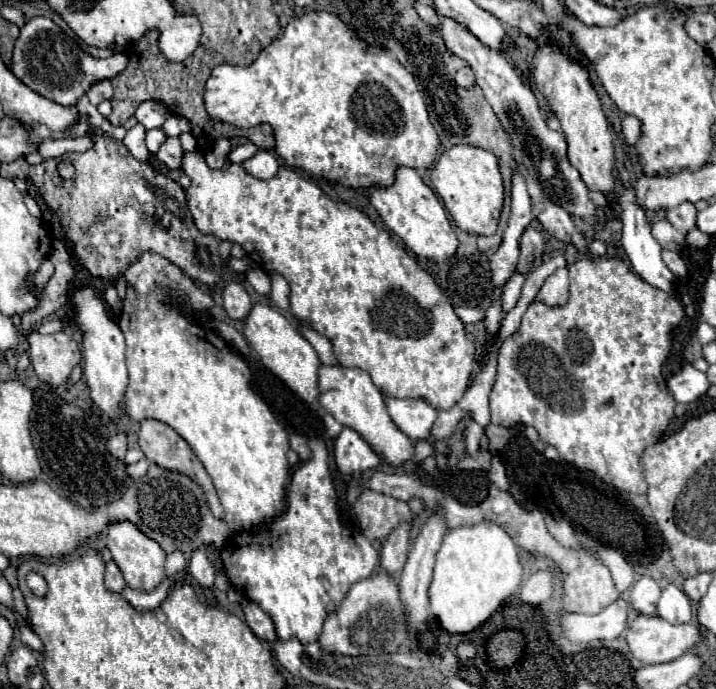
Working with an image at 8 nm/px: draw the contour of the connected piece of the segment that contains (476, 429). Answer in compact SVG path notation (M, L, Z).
M475 420L467 422L467 430L465 430L467 454L471 454L471 456L475 456L475 454L477 454L477 450L479 450L479 440L481 440L481 436L483 436L483 434L485 434L485 432L483 432L483 428L481 428Z

